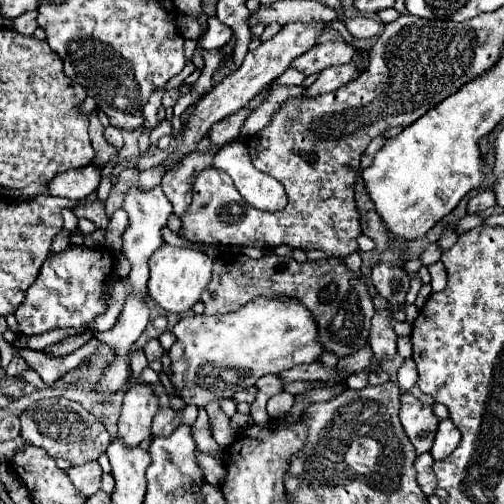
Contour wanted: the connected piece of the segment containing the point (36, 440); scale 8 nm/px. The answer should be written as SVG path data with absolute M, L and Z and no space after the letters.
M65 397L37 401L35 407L25 409L21 415L21 437L35 447L43 447L61 469L71 469L97 459L109 447L109 433L105 425L79 403Z

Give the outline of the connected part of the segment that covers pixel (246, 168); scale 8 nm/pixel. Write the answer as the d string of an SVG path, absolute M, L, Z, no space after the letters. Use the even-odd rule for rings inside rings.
M243 141L221 147L213 157L213 167L231 175L241 197L247 199L249 205L265 211L277 211L287 205L283 185L251 167L251 159Z

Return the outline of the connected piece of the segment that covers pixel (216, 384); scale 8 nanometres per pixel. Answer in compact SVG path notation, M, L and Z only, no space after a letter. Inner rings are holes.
M257 297L255 301L249 301L237 311L225 315L189 315L173 327L173 335L177 337L177 341L169 349L173 373L171 383L177 395L181 395L187 405L197 407L205 407L209 401L219 401L239 389L247 389L255 385L255 381L263 375L281 373L301 363L313 363L323 353L323 345L317 341L317 321L311 311L307 311L305 305L299 303L295 297Z

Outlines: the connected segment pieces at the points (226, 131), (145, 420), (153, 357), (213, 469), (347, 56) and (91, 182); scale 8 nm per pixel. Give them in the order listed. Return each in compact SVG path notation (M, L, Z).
M241 109L241 111L237 111L235 115L231 115L231 117L219 121L219 123L215 123L215 125L211 127L211 131L209 131L209 137L213 139L213 143L215 143L215 145L223 145L223 143L235 139L235 137L239 135L239 127L243 125L243 119L245 119L249 113L251 113L251 111L243 111L243 109Z
M133 383L123 399L117 433L127 445L139 445L143 439L151 437L151 421L160 409L159 397L149 383Z
M149 339L147 345L143 347L143 351L145 351L145 355L147 355L149 361L159 361L163 357L163 347L159 345L157 339Z
M203 452L197 454L197 461L203 469L206 482L220 487L226 474L223 463Z
M339 41L321 43L321 45L315 45L313 49L309 49L307 53L303 53L301 57L297 57L291 63L291 67L295 67L297 71L301 71L305 75L313 75L313 73L321 73L327 67L343 65L345 61L351 61L353 53L355 53L355 47L351 47L347 43L339 43Z
M95 163L79 167L75 171L59 173L55 181L49 183L49 195L67 197L73 201L83 201L93 191L97 191L101 181L101 169Z

